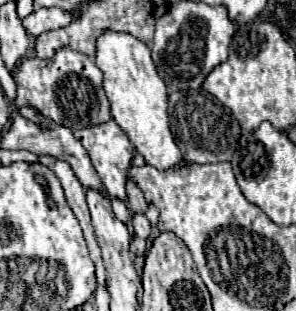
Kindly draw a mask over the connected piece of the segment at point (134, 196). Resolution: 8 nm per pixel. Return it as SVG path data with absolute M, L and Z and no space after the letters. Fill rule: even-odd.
M126 180L126 194L128 194L128 208L132 214L136 212L146 212L146 200L142 196L142 190L138 188L138 184L134 180Z

